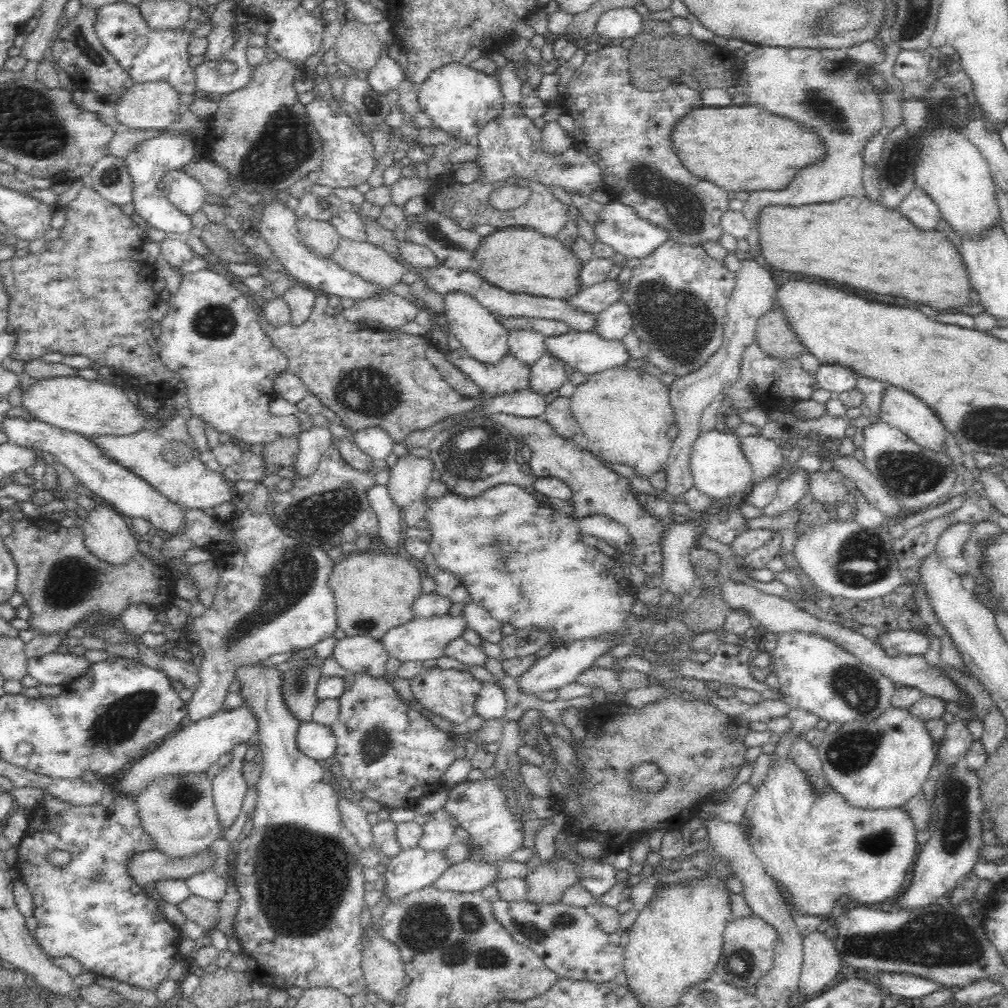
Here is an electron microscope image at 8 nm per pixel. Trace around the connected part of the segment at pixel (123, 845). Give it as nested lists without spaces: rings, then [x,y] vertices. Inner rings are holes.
[[[44,785],[39,790],[42,798],[31,809],[14,864],[18,878],[28,886],[33,896],[34,915],[37,918],[37,927],[33,932],[35,939],[49,957],[72,956],[96,975],[154,991],[155,984],[168,976],[172,964],[181,960],[178,948],[182,931],[180,926],[169,921],[158,904],[144,893],[144,889],[130,875],[130,860],[134,856],[148,850],[158,850],[158,843],[142,825],[135,796],[120,792],[106,808],[101,800],[76,806],[61,800]],[[108,810],[112,812],[111,818],[106,817]],[[55,849],[71,854],[68,865],[57,868],[46,863],[46,856]]]

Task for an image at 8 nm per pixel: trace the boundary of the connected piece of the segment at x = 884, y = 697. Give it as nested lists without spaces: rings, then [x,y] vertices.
[[[786,629],[769,637],[776,640],[776,649],[771,652],[773,664],[790,707],[816,711],[820,718],[835,726],[858,717],[875,717],[891,704],[898,685],[876,668],[863,664],[822,631]]]

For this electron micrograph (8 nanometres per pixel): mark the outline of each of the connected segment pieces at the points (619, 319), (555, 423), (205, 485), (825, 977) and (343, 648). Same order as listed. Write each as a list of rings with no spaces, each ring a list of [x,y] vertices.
[[[618,300],[598,313],[601,326],[596,330],[604,337],[620,338],[634,329],[634,318],[630,304],[626,300]]]
[[[559,395],[547,404],[544,419],[554,427],[556,433],[563,437],[571,438],[581,431],[580,423],[572,412],[571,397],[568,396]]]
[[[182,415],[170,417],[170,422],[159,429],[151,427],[130,436],[98,436],[92,439],[102,443],[112,457],[142,476],[170,502],[180,506],[182,511],[204,512],[237,499],[224,473],[209,469],[200,460],[201,452],[194,448],[192,437],[187,431],[187,419]]]
[[[816,931],[803,938],[803,963],[799,974],[798,996],[816,996],[826,984],[839,977],[841,958],[830,939]]]
[[[370,635],[347,636],[335,645],[331,656],[348,672],[372,676],[386,673],[391,655],[384,639]]]

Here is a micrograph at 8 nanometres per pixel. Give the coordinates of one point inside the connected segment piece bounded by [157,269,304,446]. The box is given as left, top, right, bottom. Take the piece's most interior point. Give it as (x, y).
(210, 336)

